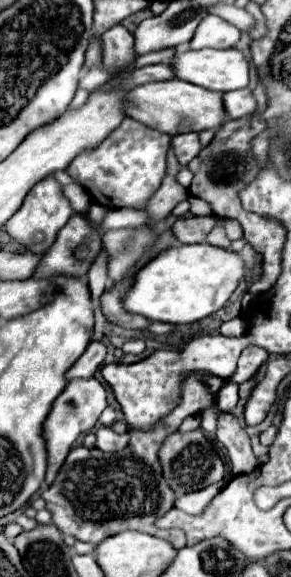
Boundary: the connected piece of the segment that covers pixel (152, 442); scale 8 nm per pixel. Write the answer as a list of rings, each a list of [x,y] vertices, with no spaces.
[[[246,347],[238,359],[238,369],[228,379],[212,377],[212,375],[190,375],[182,389],[182,403],[176,407],[170,415],[166,415],[154,431],[134,431],[130,429],[130,443],[128,453],[126,449],[120,453],[102,453],[100,449],[88,449],[84,445],[74,447],[66,463],[60,467],[56,481],[42,493],[42,499],[46,501],[46,509],[52,515],[52,523],[64,533],[72,535],[76,541],[86,541],[92,545],[98,545],[106,537],[134,529],[142,533],[150,533],[154,537],[170,541],[174,549],[182,549],[184,533],[180,529],[156,529],[154,521],[168,513],[174,507],[174,493],[168,487],[168,483],[162,477],[160,463],[158,463],[158,449],[162,447],[164,439],[174,433],[180,423],[190,415],[200,415],[206,409],[216,405],[218,391],[229,381],[244,383],[256,372],[263,363],[268,361],[268,353],[258,347]]]

